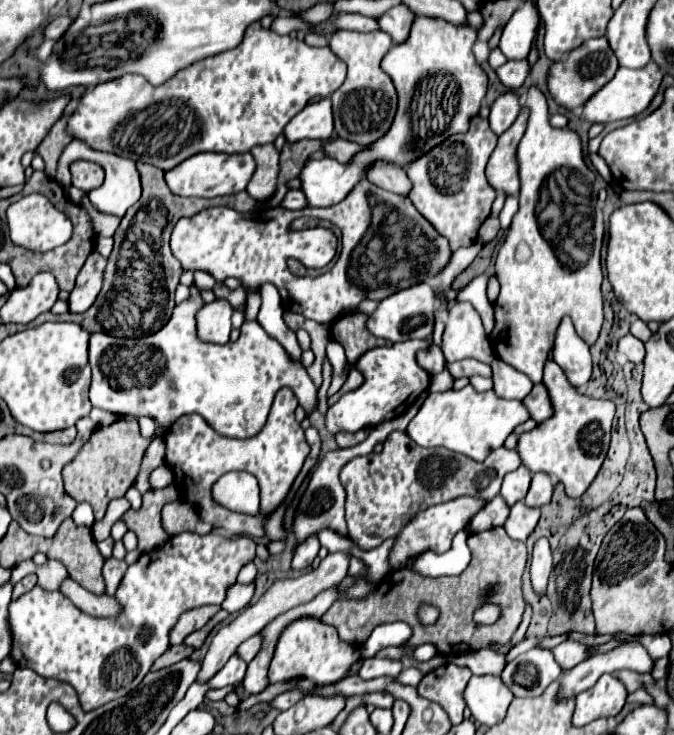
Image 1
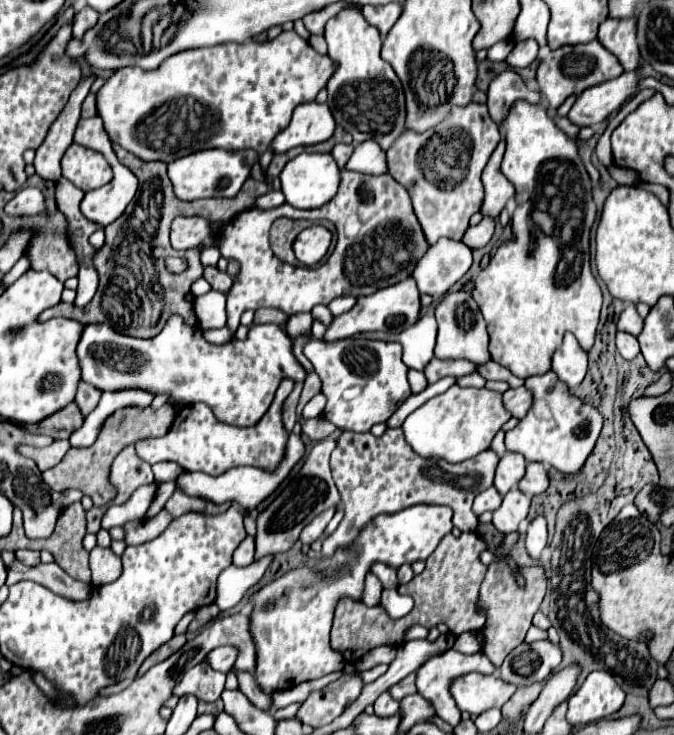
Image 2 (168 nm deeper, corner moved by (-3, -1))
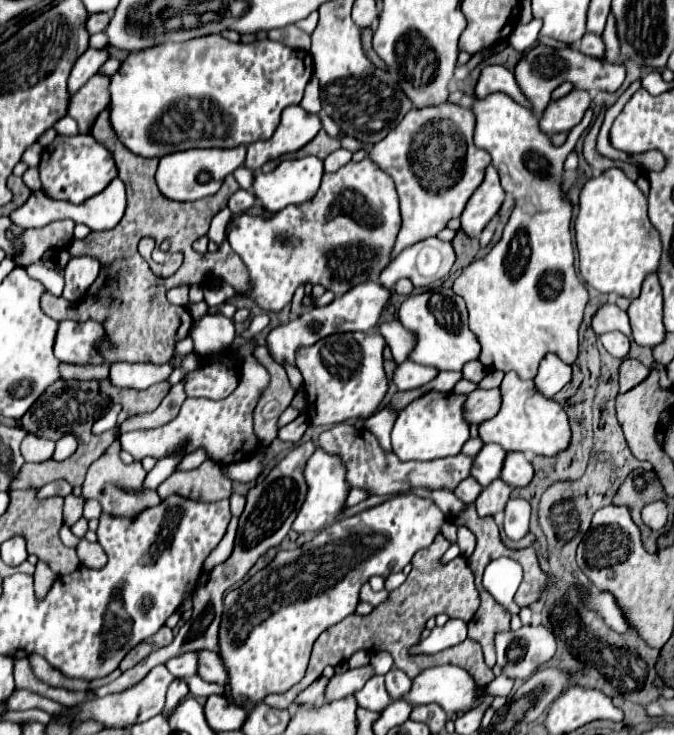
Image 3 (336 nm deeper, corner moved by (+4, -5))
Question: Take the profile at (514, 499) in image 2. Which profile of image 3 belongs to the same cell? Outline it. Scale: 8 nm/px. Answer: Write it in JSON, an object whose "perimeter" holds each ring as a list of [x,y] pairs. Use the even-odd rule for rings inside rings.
{"perimeter":[[[500,479],[492,481],[492,485],[486,485],[480,491],[480,497],[474,501],[478,515],[486,517],[486,515],[494,515],[498,511],[504,511],[508,497],[510,497],[510,487]]]}

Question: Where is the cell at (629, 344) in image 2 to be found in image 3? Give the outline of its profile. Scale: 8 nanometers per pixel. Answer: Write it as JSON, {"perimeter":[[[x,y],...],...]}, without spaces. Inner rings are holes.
{"perimeter":[[[616,331],[604,333],[604,335],[600,335],[600,341],[602,341],[604,349],[606,349],[610,355],[614,355],[614,357],[618,357],[618,359],[624,359],[624,357],[628,355],[630,339],[628,339],[624,333],[616,333]]]}

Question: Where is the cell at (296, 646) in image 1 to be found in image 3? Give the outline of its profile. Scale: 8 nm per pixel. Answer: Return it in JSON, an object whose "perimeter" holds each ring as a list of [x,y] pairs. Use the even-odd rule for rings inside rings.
{"perimeter":[[[398,495],[376,507],[364,509],[352,517],[344,517],[334,525],[318,531],[310,541],[296,549],[282,549],[276,557],[258,573],[254,573],[238,589],[230,589],[224,597],[222,623],[218,633],[218,655],[228,669],[228,687],[236,705],[260,703],[270,693],[284,693],[296,685],[308,667],[310,651],[316,637],[330,625],[352,615],[358,605],[360,587],[372,577],[388,577],[402,571],[416,551],[432,545],[440,533],[446,515],[430,499],[416,495]]]}

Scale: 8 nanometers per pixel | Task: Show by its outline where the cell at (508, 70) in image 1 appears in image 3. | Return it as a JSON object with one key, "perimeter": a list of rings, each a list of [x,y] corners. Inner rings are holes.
{"perimeter":[[[532,19],[532,21],[526,23],[526,25],[516,25],[516,29],[512,31],[512,35],[510,35],[510,39],[508,39],[510,45],[512,45],[516,51],[520,51],[520,53],[528,51],[528,49],[534,47],[534,43],[538,41],[540,27],[542,27],[542,23],[540,23],[538,19]]]}

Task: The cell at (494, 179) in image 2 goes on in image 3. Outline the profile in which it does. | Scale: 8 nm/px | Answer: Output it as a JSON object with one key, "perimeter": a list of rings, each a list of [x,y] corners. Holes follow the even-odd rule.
{"perimeter":[[[490,165],[486,169],[486,177],[480,189],[476,189],[464,213],[460,215],[460,229],[466,233],[466,237],[478,237],[486,227],[486,223],[498,213],[502,201],[504,201],[504,189],[500,187],[496,169]]]}

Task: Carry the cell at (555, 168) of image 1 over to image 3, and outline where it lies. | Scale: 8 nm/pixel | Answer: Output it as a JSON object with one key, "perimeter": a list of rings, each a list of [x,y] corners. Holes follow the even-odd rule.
{"perimeter":[[[490,93],[484,99],[478,99],[474,95],[474,145],[490,153],[492,165],[498,169],[504,191],[510,191],[516,201],[516,207],[504,227],[502,239],[492,247],[488,255],[472,261],[452,285],[454,293],[466,301],[470,329],[478,335],[482,345],[482,353],[478,359],[486,369],[500,369],[504,373],[516,371],[522,379],[534,379],[538,363],[546,353],[556,353],[558,357],[568,361],[568,365],[574,363],[574,359],[578,357],[578,329],[582,323],[584,307],[588,303],[588,291],[574,269],[574,249],[570,235],[572,205],[564,201],[560,183],[562,163],[566,155],[572,151],[574,143],[577,143],[584,130],[591,125],[593,111],[592,107],[586,111],[582,121],[569,131],[568,139],[562,147],[554,147],[550,143],[550,137],[538,129],[538,119],[532,115],[532,111],[512,101],[508,95]],[[506,261],[514,261],[514,271],[518,273],[518,277],[512,279],[508,275]]]}

